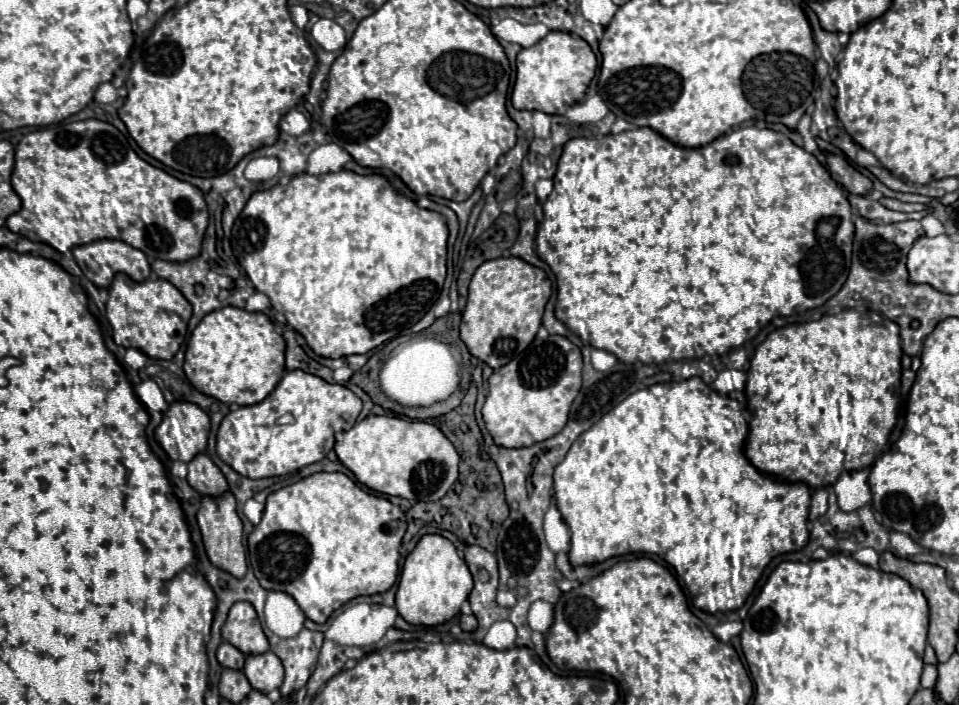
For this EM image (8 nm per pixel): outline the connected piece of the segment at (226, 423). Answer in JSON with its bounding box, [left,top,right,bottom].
[216,370,362,478]

